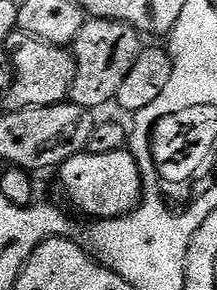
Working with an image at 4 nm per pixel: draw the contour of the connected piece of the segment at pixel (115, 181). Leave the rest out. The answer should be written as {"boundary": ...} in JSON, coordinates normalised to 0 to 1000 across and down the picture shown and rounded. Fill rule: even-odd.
{"boundary":[[[396,514],[323,538],[267,579],[313,686],[387,741],[475,762],[594,741],[654,693],[659,610],[604,517],[415,528]]]}

